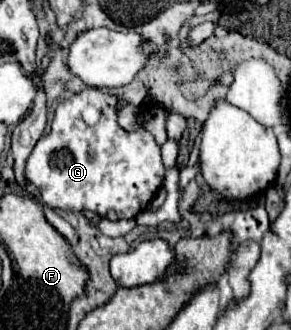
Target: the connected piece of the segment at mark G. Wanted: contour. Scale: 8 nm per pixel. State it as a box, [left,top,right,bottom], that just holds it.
[26,87,166,221]

